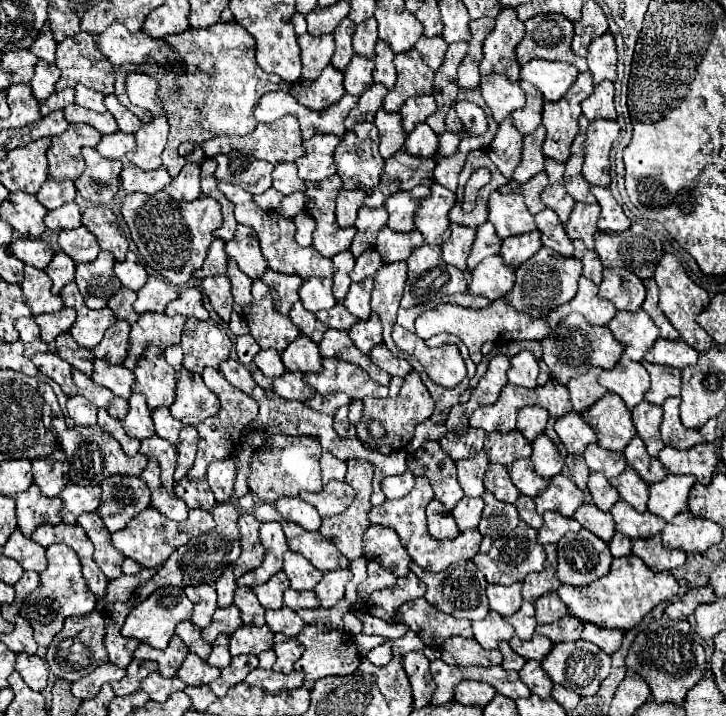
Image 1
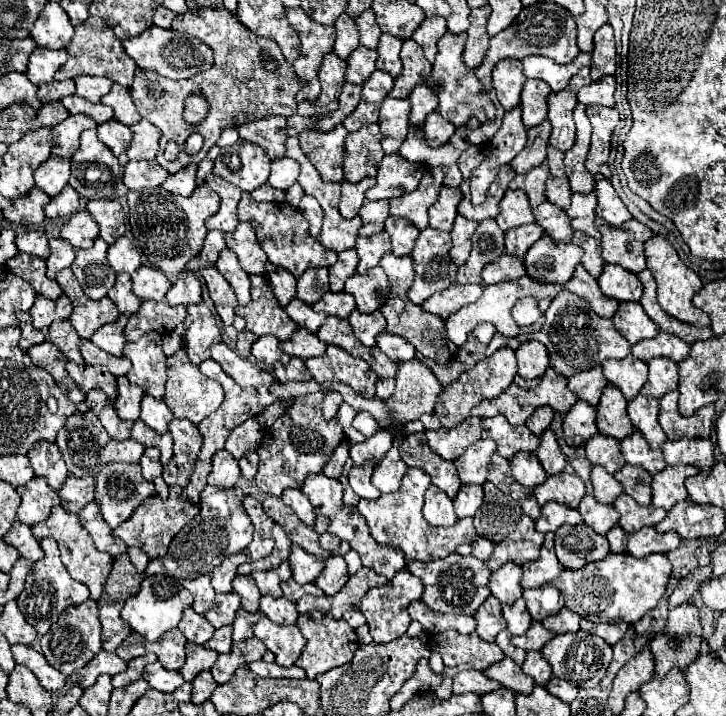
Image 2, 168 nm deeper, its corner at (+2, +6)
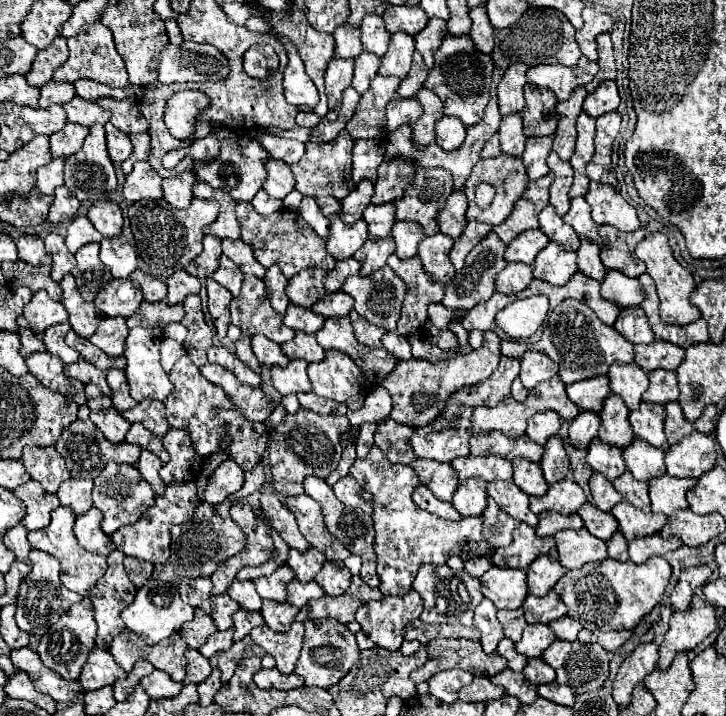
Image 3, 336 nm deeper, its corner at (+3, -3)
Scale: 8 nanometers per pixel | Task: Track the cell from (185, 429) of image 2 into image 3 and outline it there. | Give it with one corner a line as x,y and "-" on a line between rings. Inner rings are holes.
171,428
163,438
163,446
169,452
171,460
161,468
161,478
167,486
191,482
199,476
203,458
195,452
191,436
185,430

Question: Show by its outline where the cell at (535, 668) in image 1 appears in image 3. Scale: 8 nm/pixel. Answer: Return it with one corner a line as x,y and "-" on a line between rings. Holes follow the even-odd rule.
529,658
525,670
523,670
525,678
535,684
535,686
541,686
541,684
551,684
555,680
555,672
549,664
545,664
545,660
541,658

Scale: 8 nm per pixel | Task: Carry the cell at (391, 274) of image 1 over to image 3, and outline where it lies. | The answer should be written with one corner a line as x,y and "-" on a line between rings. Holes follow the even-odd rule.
393,254
389,256
387,264
407,286
401,316
397,320
397,336
409,338
413,334
423,334
427,322
427,304
441,302
445,288
441,288
441,284
433,284
433,280
425,276
421,260
417,260
417,256
409,260
399,260

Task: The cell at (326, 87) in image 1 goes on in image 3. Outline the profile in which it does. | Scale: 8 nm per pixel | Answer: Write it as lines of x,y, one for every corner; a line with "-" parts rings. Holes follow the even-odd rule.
333,58
327,66
327,72
325,72
327,96
337,98
337,102
339,102
343,90
351,84
351,76
353,76
353,60

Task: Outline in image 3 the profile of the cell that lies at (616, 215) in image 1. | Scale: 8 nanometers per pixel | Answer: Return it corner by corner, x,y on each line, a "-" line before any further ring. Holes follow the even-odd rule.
591,182
585,200
591,204
591,216
597,224
615,226
621,232
633,232
639,228
635,208
613,186

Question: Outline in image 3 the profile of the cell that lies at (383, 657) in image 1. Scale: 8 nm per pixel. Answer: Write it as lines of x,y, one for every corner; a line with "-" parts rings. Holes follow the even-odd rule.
411,590
405,596
383,596
381,600
365,602
357,610
355,620
371,642
385,650
399,650
405,636
405,624
419,618
421,610
423,600

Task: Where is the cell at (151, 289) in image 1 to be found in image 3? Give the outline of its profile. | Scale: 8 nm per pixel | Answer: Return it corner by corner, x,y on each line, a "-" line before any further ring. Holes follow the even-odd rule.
135,270
131,274
131,280
135,284
139,284
139,288
143,292
143,298
147,302
159,302
159,300
165,300
167,298
167,284
165,282
157,280
157,278
141,272
141,270

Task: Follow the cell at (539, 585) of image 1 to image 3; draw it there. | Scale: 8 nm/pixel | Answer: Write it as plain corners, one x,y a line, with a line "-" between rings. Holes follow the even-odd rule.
551,548
545,556
539,556
527,568
527,588
529,588
529,594
545,596
557,584
557,580
565,572
567,570
563,570
559,560
557,560
557,550

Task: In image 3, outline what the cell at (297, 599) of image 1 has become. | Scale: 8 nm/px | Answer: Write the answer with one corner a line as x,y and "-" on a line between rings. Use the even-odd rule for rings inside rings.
291,580
287,584
287,602
301,608
305,606
309,600
313,598
321,598
323,590
317,586
317,582
309,582
309,584
301,584
299,580

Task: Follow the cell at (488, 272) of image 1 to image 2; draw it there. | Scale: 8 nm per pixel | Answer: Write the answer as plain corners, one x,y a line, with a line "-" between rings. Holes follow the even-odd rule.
504,253
498,261
486,265
484,271
482,271
484,285
502,283
502,281
514,281
514,279
520,279
522,275
526,275
524,259
518,259
518,257
508,255
508,253

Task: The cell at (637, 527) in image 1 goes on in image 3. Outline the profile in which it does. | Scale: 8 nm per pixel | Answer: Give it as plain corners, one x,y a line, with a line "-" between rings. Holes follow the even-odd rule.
619,502
611,514
617,518
619,528
625,536
625,540
635,540
641,536
653,536
657,534
665,524
667,524
667,516
661,514
645,514
641,510
637,510
635,506
631,506
629,502

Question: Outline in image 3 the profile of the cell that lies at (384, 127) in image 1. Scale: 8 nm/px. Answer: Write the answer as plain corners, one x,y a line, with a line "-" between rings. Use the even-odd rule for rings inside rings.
393,98
387,108
387,132
393,134
403,124
413,124
421,116
421,104
415,98

